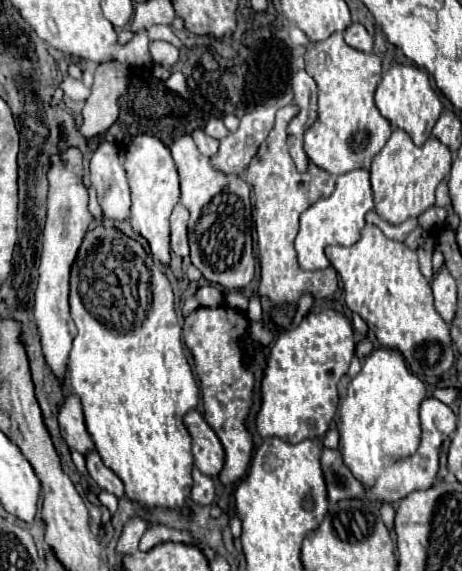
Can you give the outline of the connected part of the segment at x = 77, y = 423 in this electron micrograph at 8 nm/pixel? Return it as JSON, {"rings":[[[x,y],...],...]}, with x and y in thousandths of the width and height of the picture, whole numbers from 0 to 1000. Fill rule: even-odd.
{"rings":[[[165,692],[143,695],[143,702],[134,706],[126,741],[130,741],[130,758],[134,758],[139,772],[147,776],[147,783],[169,790],[173,797],[190,797],[190,790],[208,786],[199,776],[199,765],[182,744],[177,709]]]}

